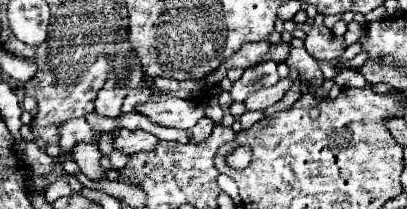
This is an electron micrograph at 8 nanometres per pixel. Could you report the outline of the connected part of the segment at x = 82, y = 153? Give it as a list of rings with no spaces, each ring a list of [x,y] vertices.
[[[78,144],[74,148],[74,160],[80,166],[80,170],[92,180],[92,182],[102,182],[106,180],[106,170],[100,164],[100,150],[98,146],[92,144]]]

